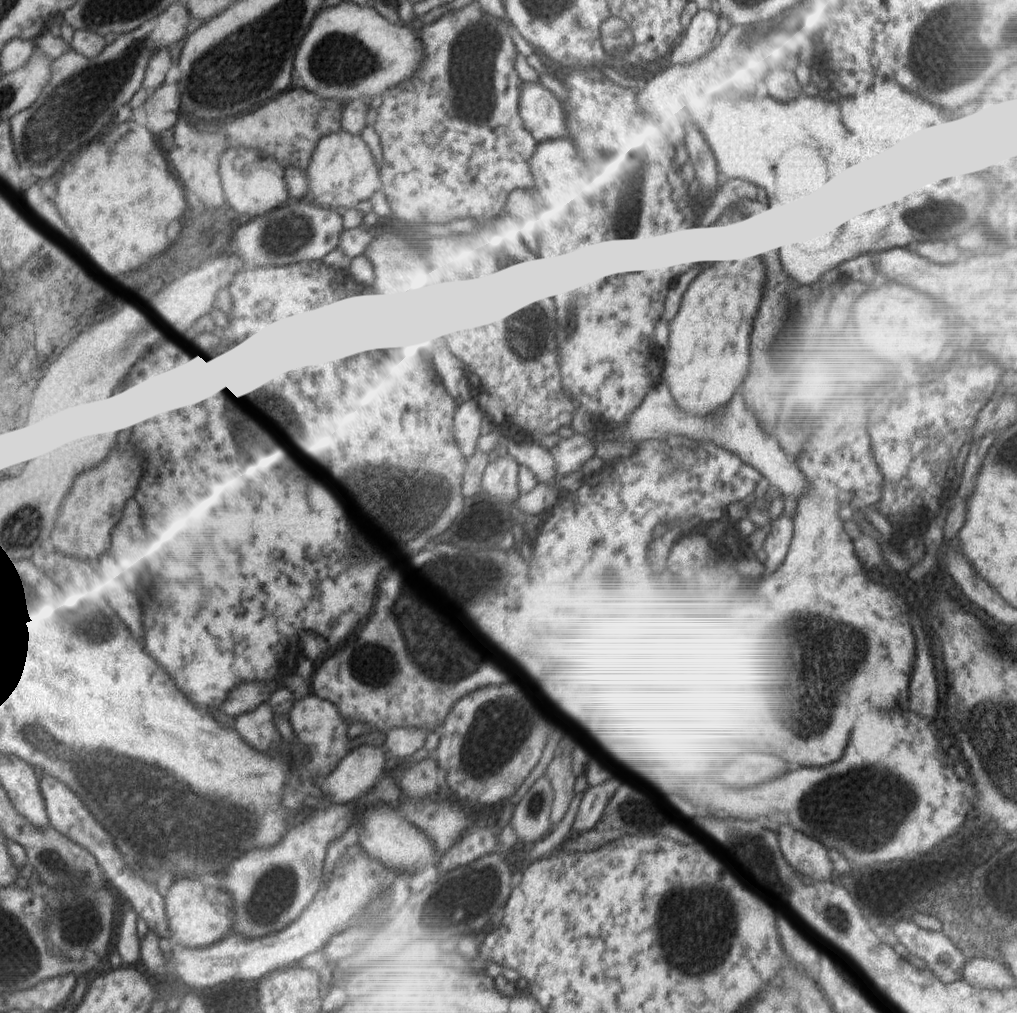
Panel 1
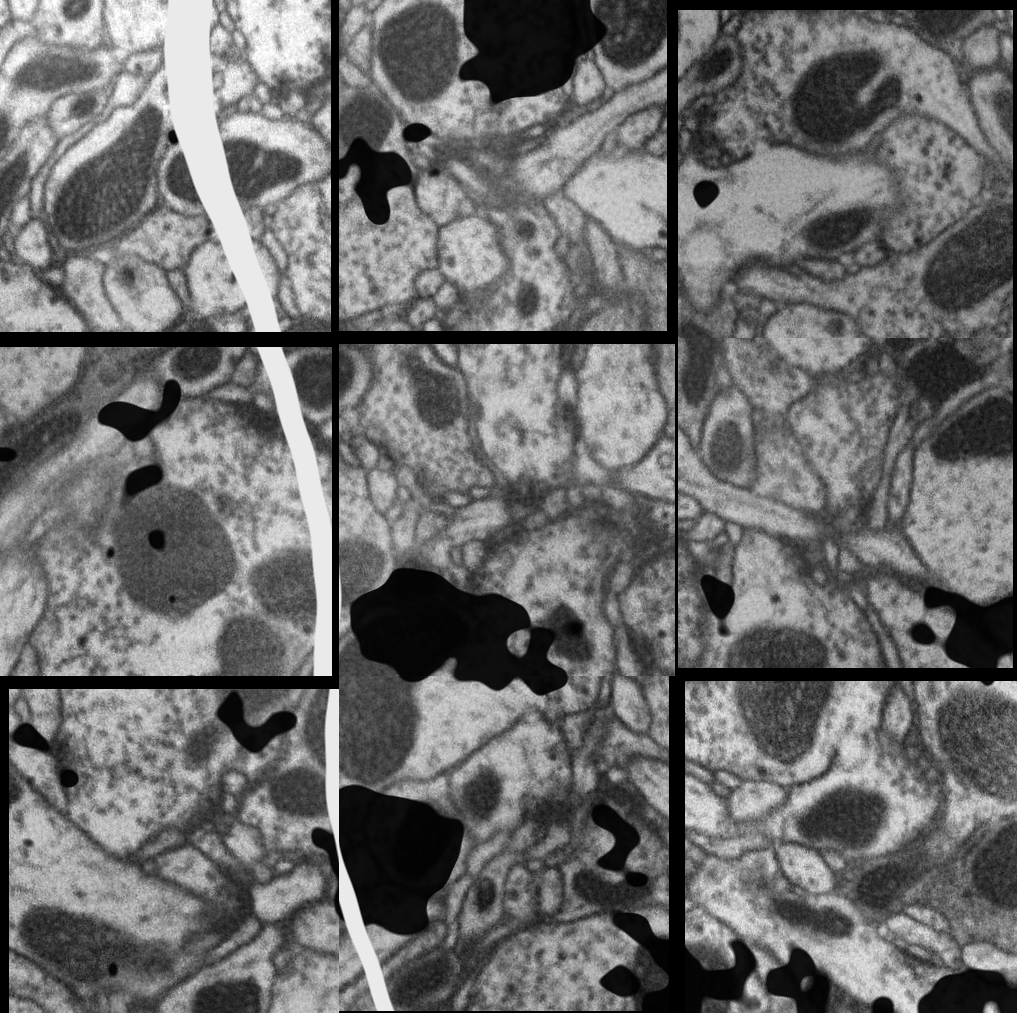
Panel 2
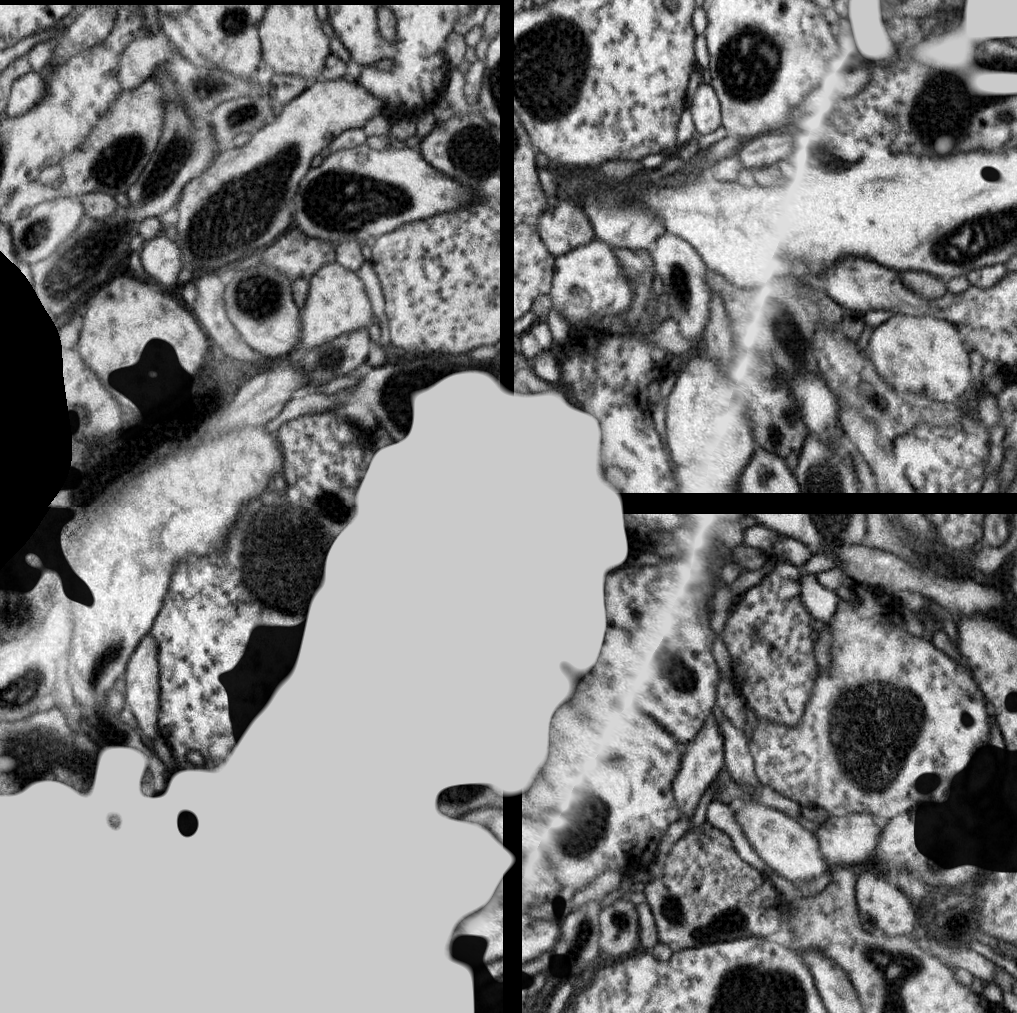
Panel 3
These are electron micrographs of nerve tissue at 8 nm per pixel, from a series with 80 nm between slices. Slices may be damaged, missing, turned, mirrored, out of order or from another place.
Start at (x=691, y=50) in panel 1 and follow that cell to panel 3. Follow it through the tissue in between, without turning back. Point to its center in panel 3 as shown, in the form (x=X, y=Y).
(x=706, y=111)

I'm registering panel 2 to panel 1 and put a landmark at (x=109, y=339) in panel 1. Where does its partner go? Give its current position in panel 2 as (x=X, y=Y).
(x=0, y=521)

